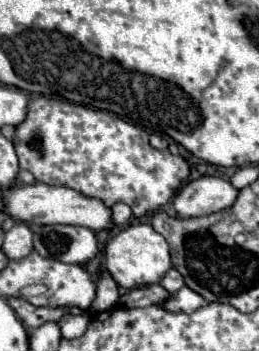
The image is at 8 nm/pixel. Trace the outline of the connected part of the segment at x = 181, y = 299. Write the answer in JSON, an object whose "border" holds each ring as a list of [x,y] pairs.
{"border":[[[181,287],[177,293],[171,295],[171,299],[167,299],[167,303],[163,303],[163,309],[171,311],[171,313],[177,313],[177,311],[191,313],[191,311],[199,309],[203,303],[205,303],[205,299],[199,293],[191,291],[189,287]]]}

